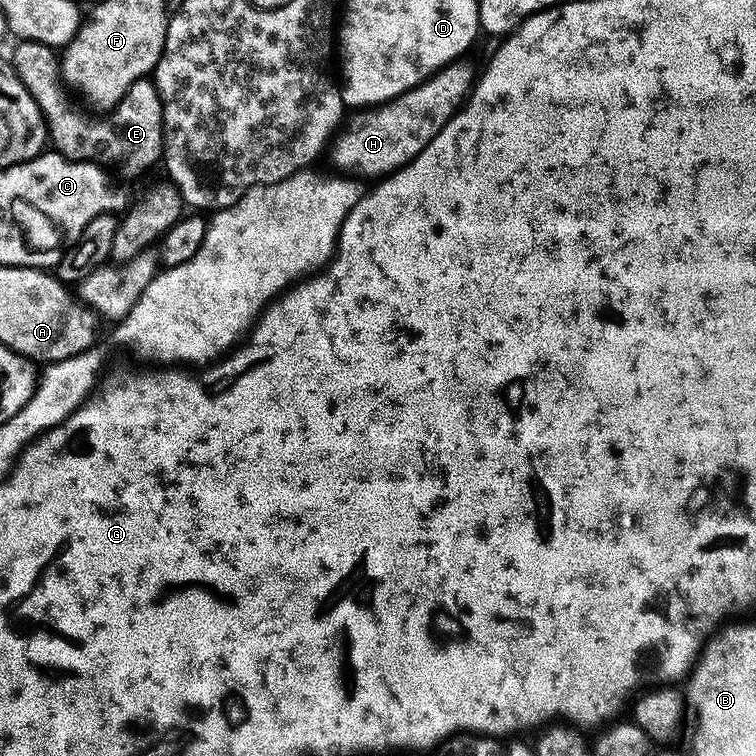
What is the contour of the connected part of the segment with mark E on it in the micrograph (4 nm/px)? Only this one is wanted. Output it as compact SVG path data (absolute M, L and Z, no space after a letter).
M16 40L13 45L10 53L12 68L22 86L30 90L34 102L38 102L40 113L48 124L51 147L61 156L67 160L87 160L101 166L113 164L128 176L142 175L155 160L157 163L163 157L164 107L151 79L134 82L116 107L105 115L108 116L105 120L91 120L68 101L69 93L62 83L57 49L29 40Z

